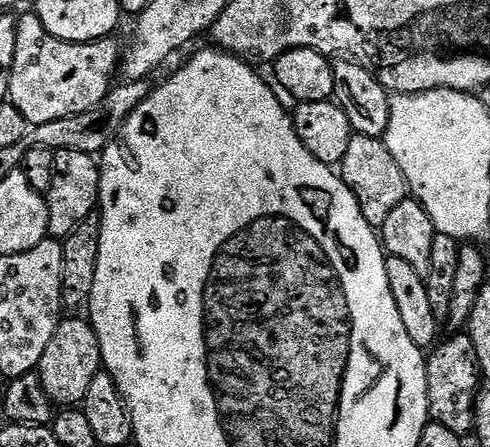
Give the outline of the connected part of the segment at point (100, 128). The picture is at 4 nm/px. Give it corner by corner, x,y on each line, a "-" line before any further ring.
122,80
120,83
114,84
110,88
109,94
99,103
95,103
95,107
91,107
91,111
83,111
79,115
71,115
67,119
55,119
55,123
43,123
36,126
31,133
32,144
42,145
44,149
54,151
70,149
94,155
104,153
106,145
116,137
117,130
129,118
131,111
135,111
135,107
139,107
139,103
143,103
143,99
149,97
151,92
149,84
148,80

